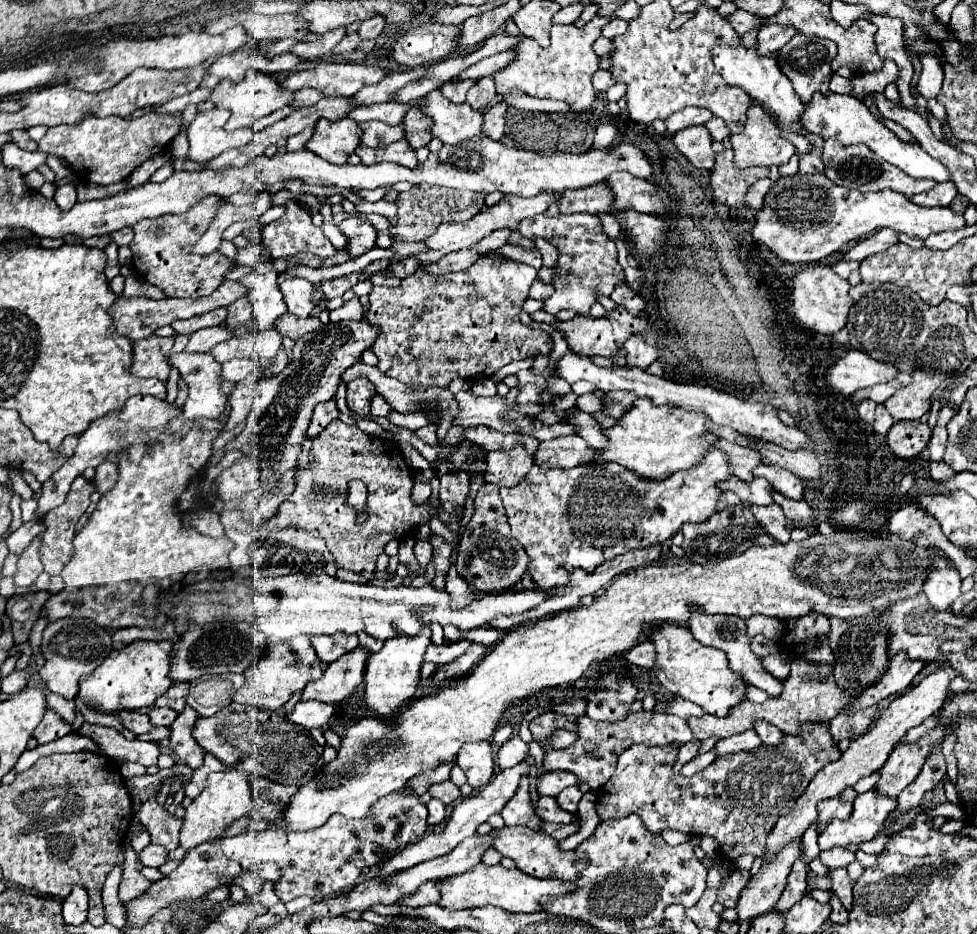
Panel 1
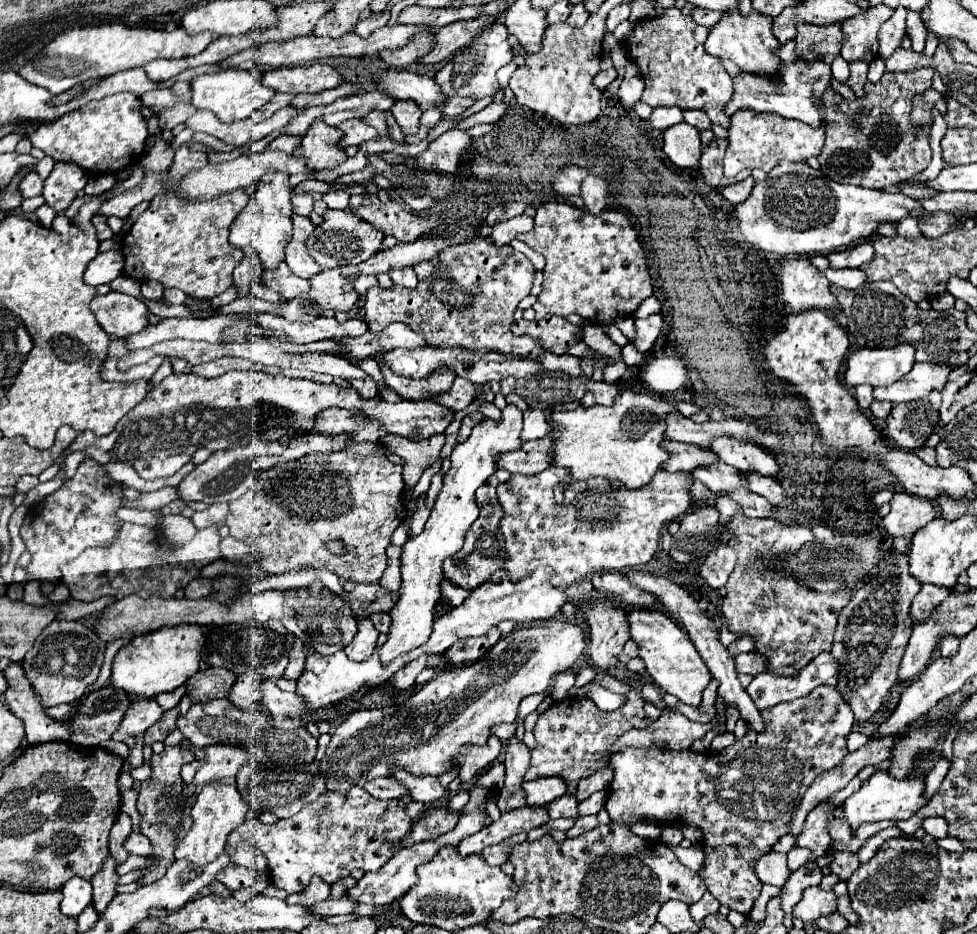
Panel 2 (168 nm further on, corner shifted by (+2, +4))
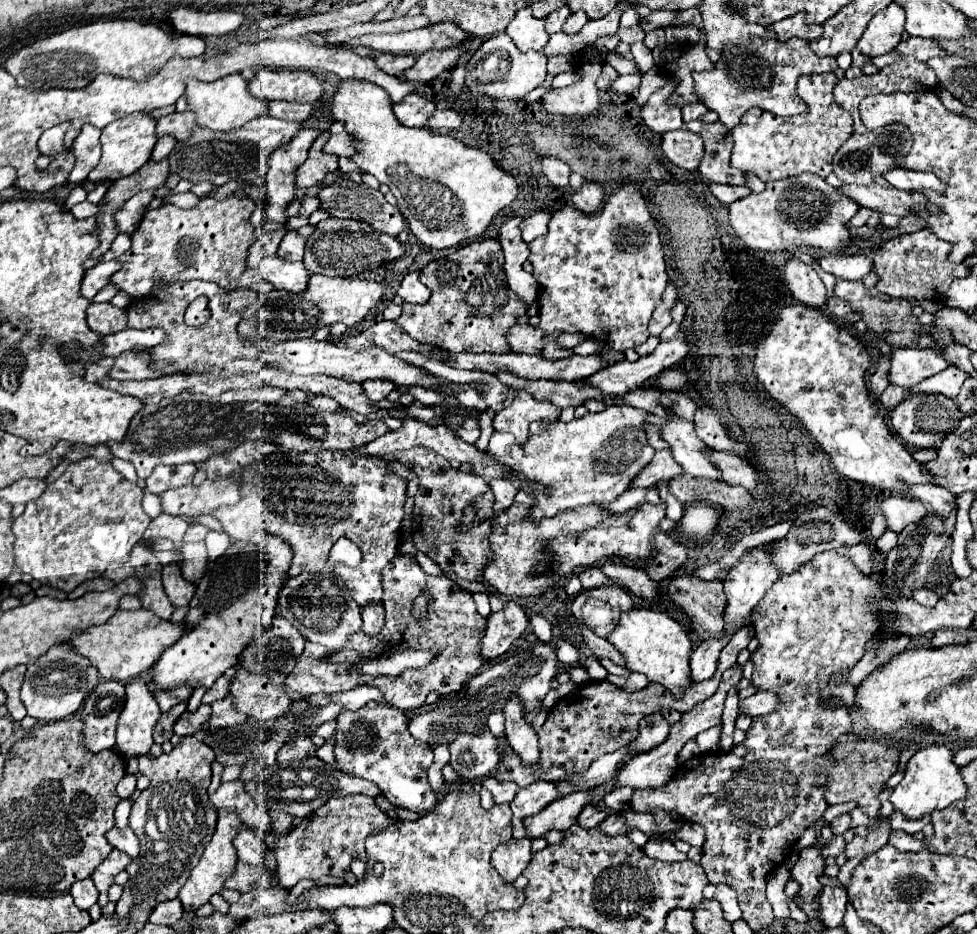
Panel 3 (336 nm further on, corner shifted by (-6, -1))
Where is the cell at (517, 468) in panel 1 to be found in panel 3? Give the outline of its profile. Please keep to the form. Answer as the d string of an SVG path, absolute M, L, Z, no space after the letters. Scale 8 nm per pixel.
M505 478L491 480L489 486L491 486L493 492L495 492L495 504L493 504L493 510L495 510L495 514L499 516L501 512L505 512L507 506L513 504L513 498L515 498L515 494L517 494L517 488L513 488L513 484L511 484L509 480L505 480Z

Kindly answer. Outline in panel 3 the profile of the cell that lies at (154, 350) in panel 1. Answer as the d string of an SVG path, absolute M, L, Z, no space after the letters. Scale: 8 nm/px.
M99 358L97 362L87 362L85 364L85 380L87 382L97 382L97 380L103 380L107 378L107 372L109 368L113 366L113 358Z

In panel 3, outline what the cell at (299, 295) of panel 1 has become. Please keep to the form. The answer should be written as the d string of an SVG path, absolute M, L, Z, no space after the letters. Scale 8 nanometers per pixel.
M277 254L263 256L257 266L257 272L277 290L287 292L303 292L309 282L309 272L305 270L303 262L289 262L285 258L279 258Z

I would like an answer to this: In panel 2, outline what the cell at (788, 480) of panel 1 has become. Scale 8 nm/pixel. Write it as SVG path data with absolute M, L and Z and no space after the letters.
M721 437L711 443L711 449L721 457L723 463L733 465L743 473L759 473L759 475L773 477L773 479L781 477L775 455L763 451L761 447L753 443Z

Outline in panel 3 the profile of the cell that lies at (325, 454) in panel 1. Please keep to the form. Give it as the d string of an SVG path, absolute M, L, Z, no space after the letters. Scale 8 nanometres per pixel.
M317 450L317 452L275 452L257 460L257 464L249 464L241 470L241 500L235 506L217 508L213 516L219 520L223 532L231 540L239 540L239 532L253 532L265 530L281 540L289 542L295 558L293 566L287 572L287 578L293 578L301 572L319 572L329 558L329 550L333 544L345 536L355 542L363 554L361 564L355 568L337 564L335 574L347 584L353 600L359 606L365 606L369 600L381 600L383 586L381 586L381 570L397 556L399 546L399 530L403 520L403 504L405 496L405 480L387 474L387 462L367 456L357 456L355 452L339 452L339 450Z

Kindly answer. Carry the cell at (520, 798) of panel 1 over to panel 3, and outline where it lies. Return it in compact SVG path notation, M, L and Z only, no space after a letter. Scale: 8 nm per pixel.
M513 696L505 708L505 738L511 748L523 758L525 764L535 764L539 760L539 738L535 728L525 720L525 710L521 708L521 700Z

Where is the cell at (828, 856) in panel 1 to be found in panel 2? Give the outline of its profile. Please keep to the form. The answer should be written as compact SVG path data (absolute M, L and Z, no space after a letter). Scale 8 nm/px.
M795 845L795 847L787 853L787 857L789 857L789 869L791 869L791 871L797 871L801 865L805 865L805 863L811 861L811 851L805 849L805 847L797 847L797 845Z

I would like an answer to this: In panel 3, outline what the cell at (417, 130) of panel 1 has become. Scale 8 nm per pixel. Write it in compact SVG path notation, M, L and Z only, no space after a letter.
M409 94L405 100L393 104L393 112L401 124L423 128L427 118L435 112L435 102L423 98L421 94Z

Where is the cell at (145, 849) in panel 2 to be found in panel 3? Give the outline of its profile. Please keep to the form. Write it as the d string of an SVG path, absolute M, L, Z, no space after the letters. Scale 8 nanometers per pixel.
M115 826L115 828L111 828L111 830L107 832L105 838L109 838L109 844L111 844L113 848L129 854L131 858L137 858L137 856L139 856L139 840L137 840L137 836L133 834L131 828L123 828L123 830L121 830L121 828Z

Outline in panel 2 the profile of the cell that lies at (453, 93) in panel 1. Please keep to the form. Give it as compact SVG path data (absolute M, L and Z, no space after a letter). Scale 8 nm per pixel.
M493 23L469 47L451 55L447 59L447 63L435 75L435 81L441 85L443 93L449 97L453 97L453 95L469 97L471 95L475 99L483 99L487 95L493 95L495 87L499 87L495 73L503 65L507 65L511 59L513 59L513 55L511 55L511 45L507 41L507 29L503 23Z

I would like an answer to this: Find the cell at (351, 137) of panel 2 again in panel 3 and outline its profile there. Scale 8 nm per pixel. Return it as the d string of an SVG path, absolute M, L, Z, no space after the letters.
M333 122L331 128L329 128L329 142L325 144L323 152L327 154L335 154L335 156L353 156L355 154L355 148L353 148L353 142L349 138L349 134L345 132L343 124L341 122Z

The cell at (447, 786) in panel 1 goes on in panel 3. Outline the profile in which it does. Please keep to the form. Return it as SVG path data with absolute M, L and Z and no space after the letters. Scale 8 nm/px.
M365 704L359 710L343 710L337 718L333 738L337 768L349 776L365 778L379 786L381 794L397 808L417 814L429 812L435 804L435 792L427 782L427 768L433 762L433 746L415 740L407 730L407 714L389 704Z

